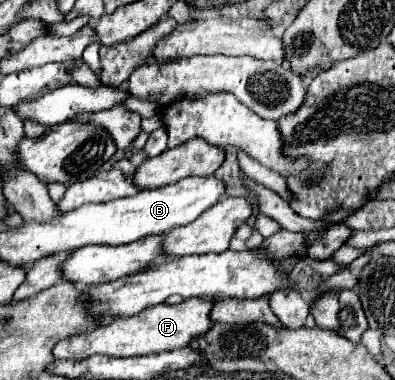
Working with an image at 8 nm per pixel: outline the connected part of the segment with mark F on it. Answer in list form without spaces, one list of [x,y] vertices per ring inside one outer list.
[[[186,298],[184,302],[176,306],[158,304],[142,310],[136,316],[128,318],[114,318],[110,324],[102,324],[92,332],[74,334],[70,338],[64,338],[54,346],[54,356],[76,356],[76,358],[62,358],[62,360],[82,360],[94,354],[108,354],[108,356],[142,356],[142,354],[154,354],[154,352],[166,352],[166,350],[178,350],[186,348],[192,342],[196,342],[200,336],[208,332],[212,326],[210,310],[214,306],[216,298]]]

